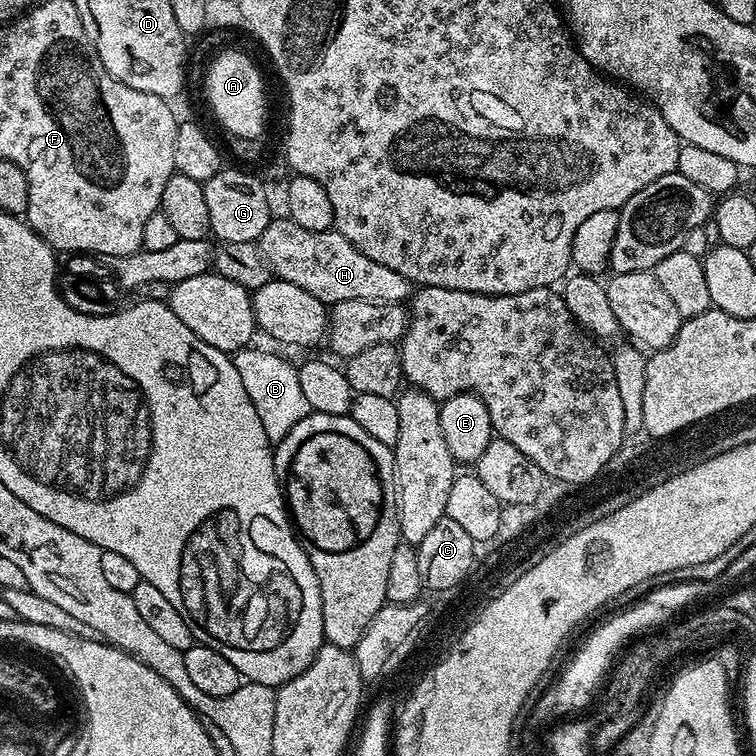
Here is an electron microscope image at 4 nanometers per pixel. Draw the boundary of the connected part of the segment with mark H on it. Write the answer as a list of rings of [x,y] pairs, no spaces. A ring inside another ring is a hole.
[[[273,218],[262,230],[260,253],[273,277],[286,282],[294,282],[294,286],[302,286],[306,294],[314,294],[326,306],[346,302],[347,300],[365,300],[375,304],[399,304],[411,297],[414,286],[398,270],[390,270],[390,266],[382,266],[382,262],[374,262],[374,258],[366,258],[362,250],[358,250],[342,234],[335,230],[315,232],[304,230],[298,222],[287,218]]]

